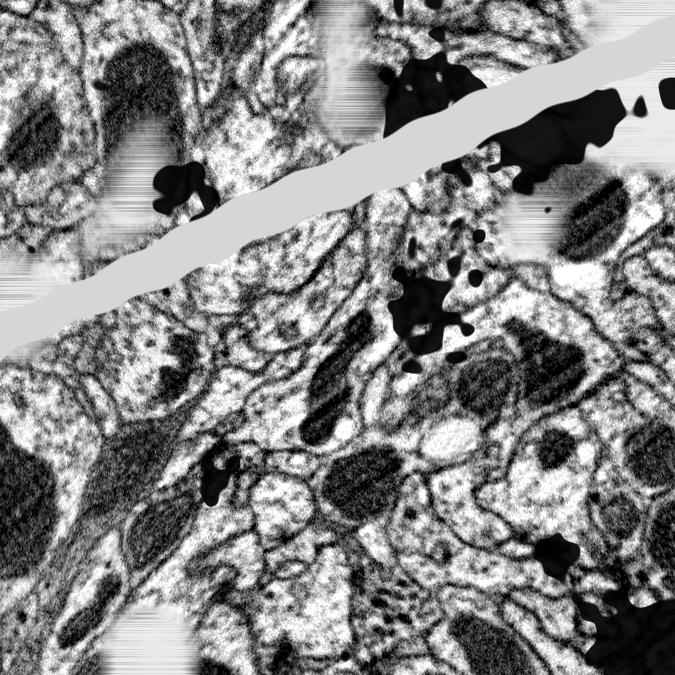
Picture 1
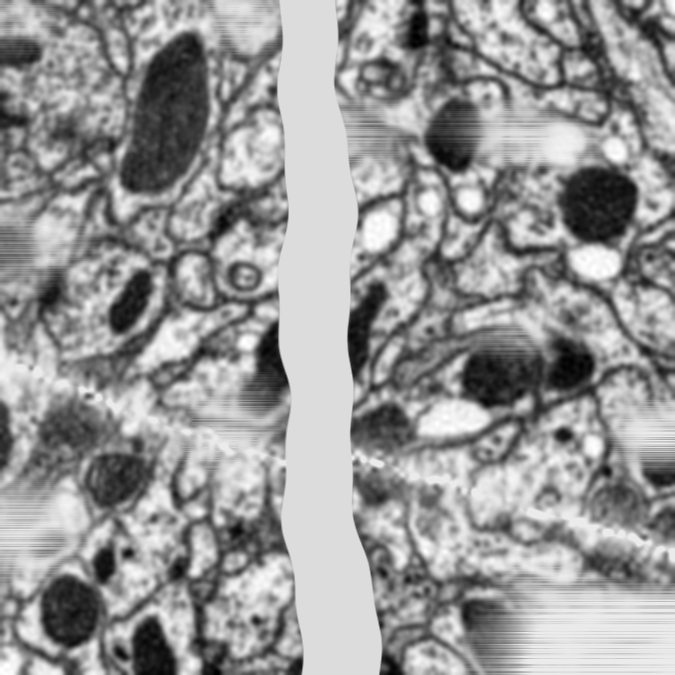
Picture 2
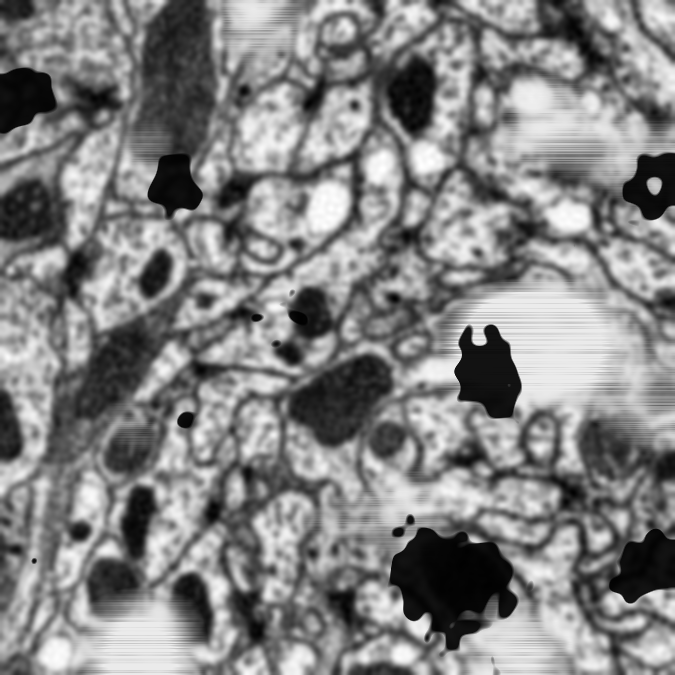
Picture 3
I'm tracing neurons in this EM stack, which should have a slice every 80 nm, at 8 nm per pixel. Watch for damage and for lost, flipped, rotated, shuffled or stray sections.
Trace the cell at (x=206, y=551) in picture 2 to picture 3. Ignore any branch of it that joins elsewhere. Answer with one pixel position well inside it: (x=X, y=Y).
(x=236, y=488)

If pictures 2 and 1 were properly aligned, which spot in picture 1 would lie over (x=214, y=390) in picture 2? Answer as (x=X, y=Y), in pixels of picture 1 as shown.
(x=271, y=430)

